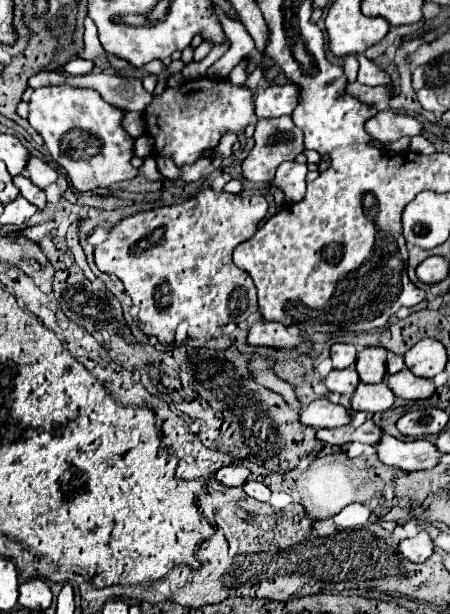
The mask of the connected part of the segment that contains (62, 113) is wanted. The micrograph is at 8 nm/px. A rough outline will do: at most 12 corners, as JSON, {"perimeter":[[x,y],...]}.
{"perimeter":[[39,87],[29,125],[77,191],[139,175],[125,113]]}

